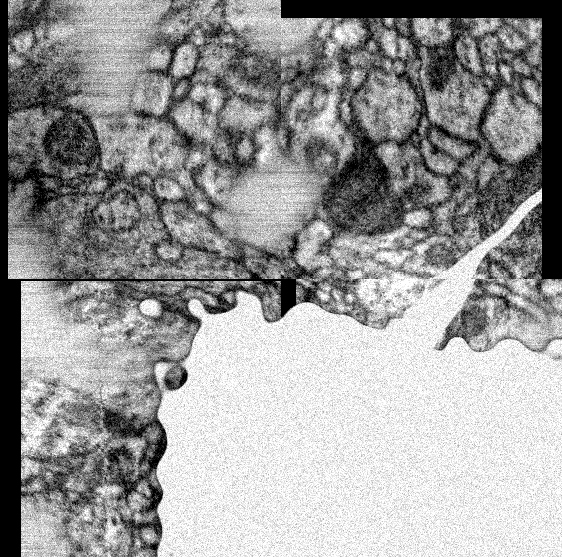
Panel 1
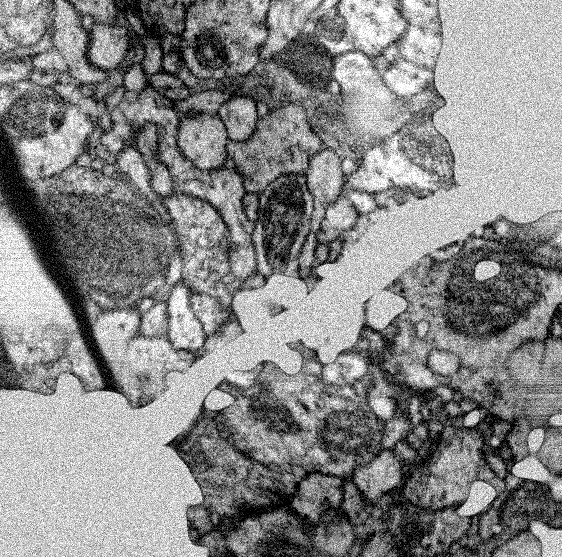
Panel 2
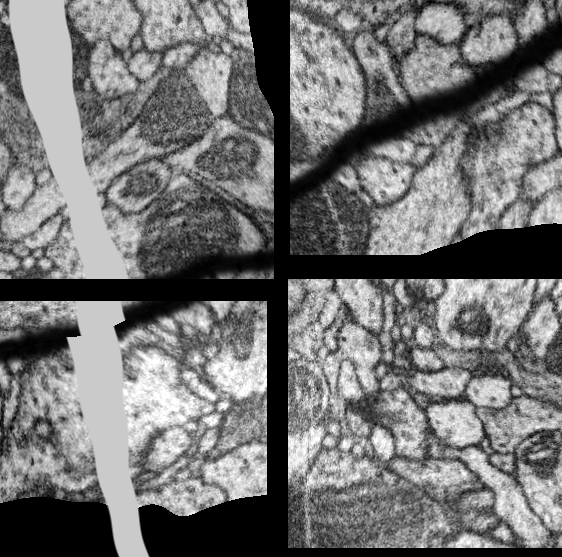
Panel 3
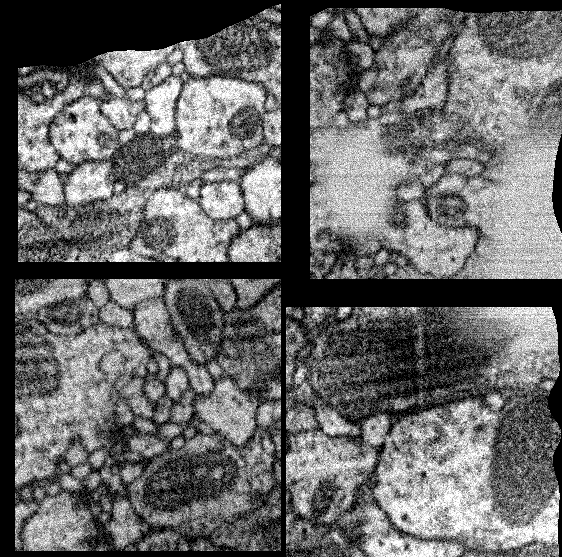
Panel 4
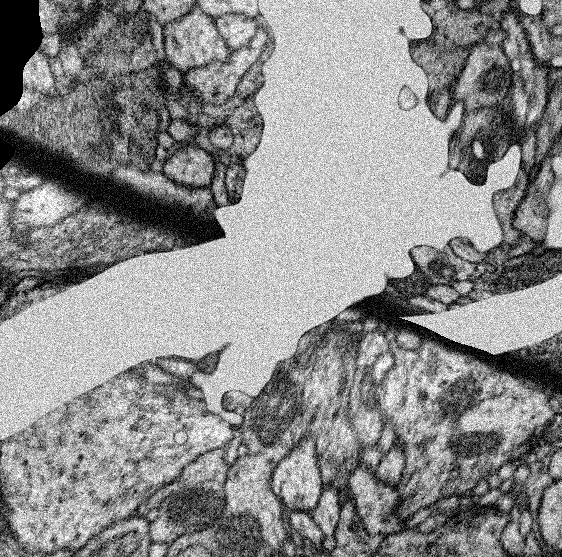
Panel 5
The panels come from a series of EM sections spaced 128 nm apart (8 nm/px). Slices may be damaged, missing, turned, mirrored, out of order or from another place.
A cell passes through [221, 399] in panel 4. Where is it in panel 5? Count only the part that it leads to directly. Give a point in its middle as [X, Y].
[298, 482]

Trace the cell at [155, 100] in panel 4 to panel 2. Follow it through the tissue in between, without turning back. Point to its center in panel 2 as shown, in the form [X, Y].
[280, 36]

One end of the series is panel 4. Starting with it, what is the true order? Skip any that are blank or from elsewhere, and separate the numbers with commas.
4, 2, 3, 1, 5

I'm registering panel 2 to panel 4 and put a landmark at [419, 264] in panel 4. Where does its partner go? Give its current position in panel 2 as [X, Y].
[64, 161]

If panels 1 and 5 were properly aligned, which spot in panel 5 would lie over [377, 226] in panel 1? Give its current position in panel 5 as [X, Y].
[415, 285]

